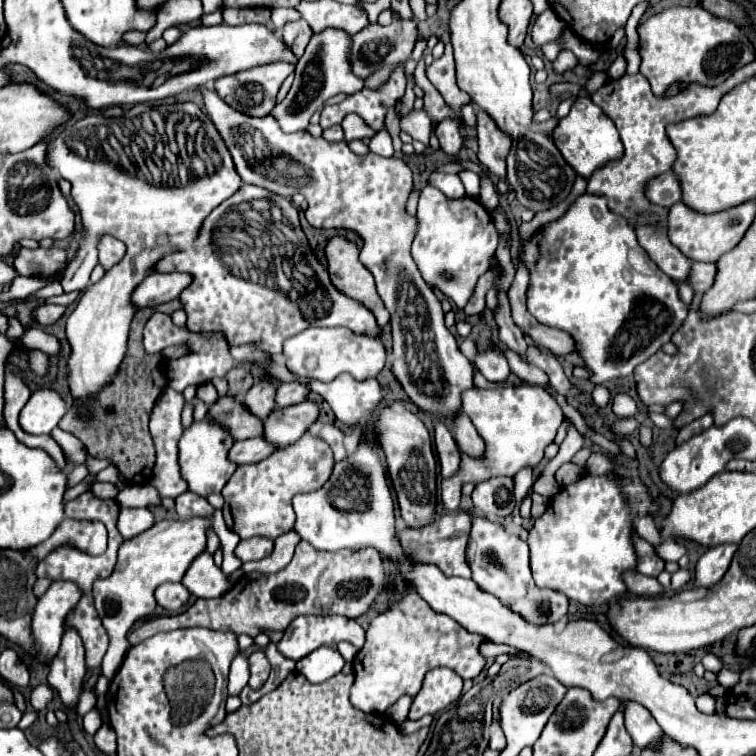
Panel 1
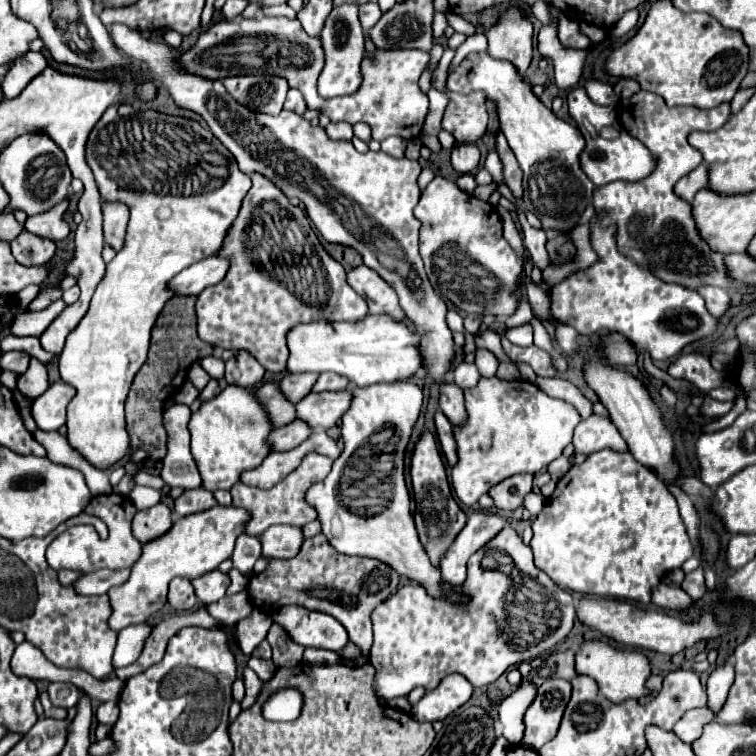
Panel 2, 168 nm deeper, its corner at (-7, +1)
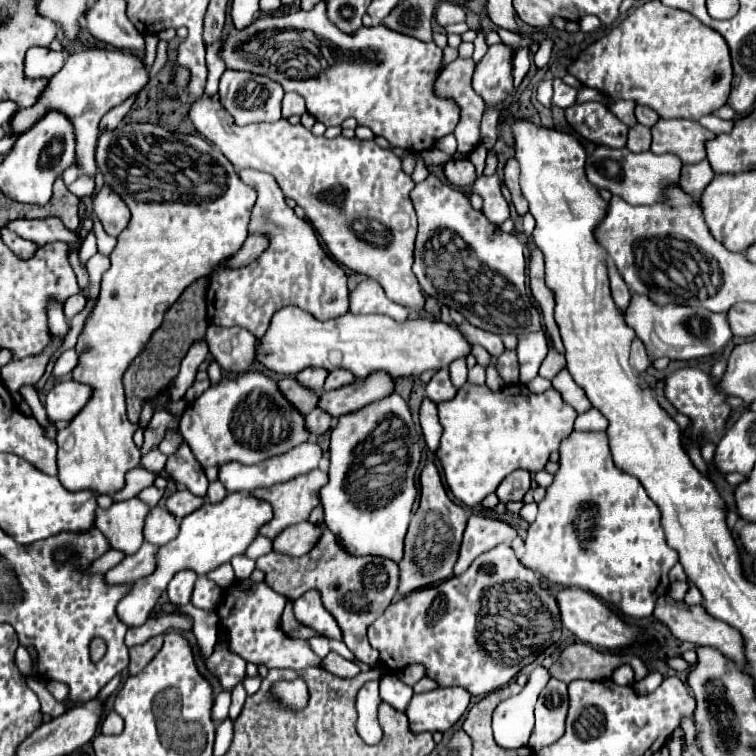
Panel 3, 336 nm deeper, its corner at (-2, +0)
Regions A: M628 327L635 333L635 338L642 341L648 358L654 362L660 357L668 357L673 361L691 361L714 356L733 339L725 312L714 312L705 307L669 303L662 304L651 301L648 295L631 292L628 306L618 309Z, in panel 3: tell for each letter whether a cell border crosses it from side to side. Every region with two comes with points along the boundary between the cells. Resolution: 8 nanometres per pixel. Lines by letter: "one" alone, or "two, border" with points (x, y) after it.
A: one

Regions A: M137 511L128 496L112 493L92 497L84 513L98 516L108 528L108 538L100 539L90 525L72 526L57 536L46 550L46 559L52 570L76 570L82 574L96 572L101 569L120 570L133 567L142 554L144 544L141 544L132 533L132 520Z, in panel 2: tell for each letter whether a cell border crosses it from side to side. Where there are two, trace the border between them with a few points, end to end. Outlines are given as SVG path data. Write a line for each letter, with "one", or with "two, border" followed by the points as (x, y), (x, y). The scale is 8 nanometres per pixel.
A: one

